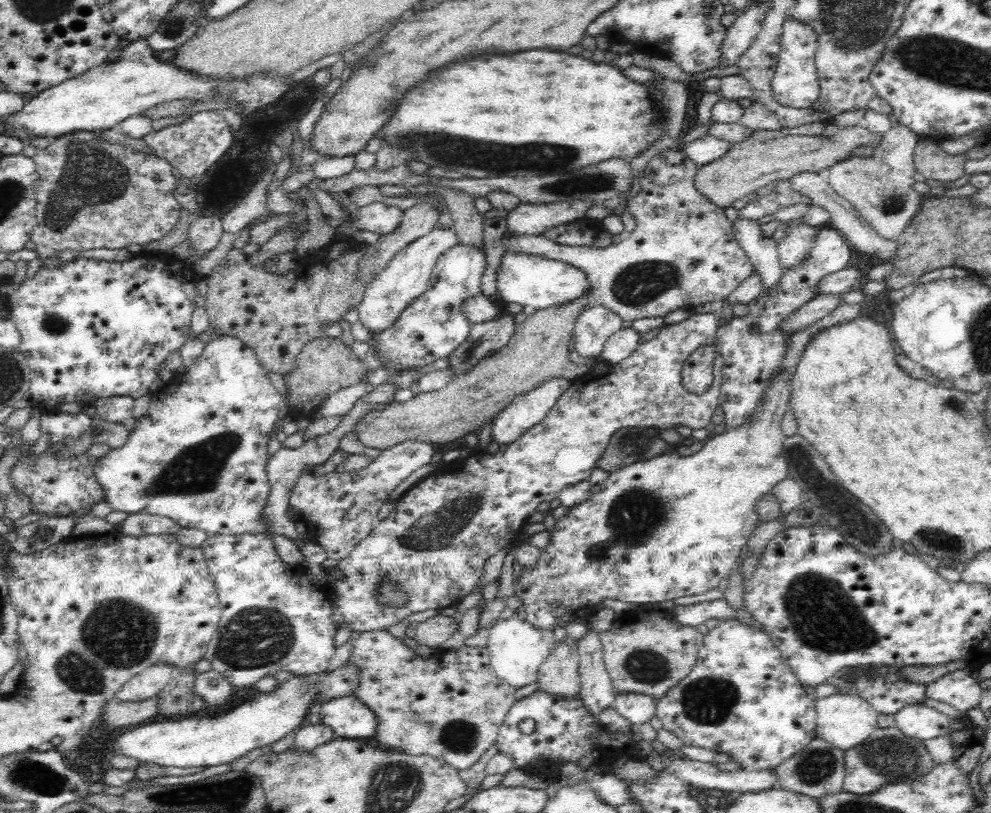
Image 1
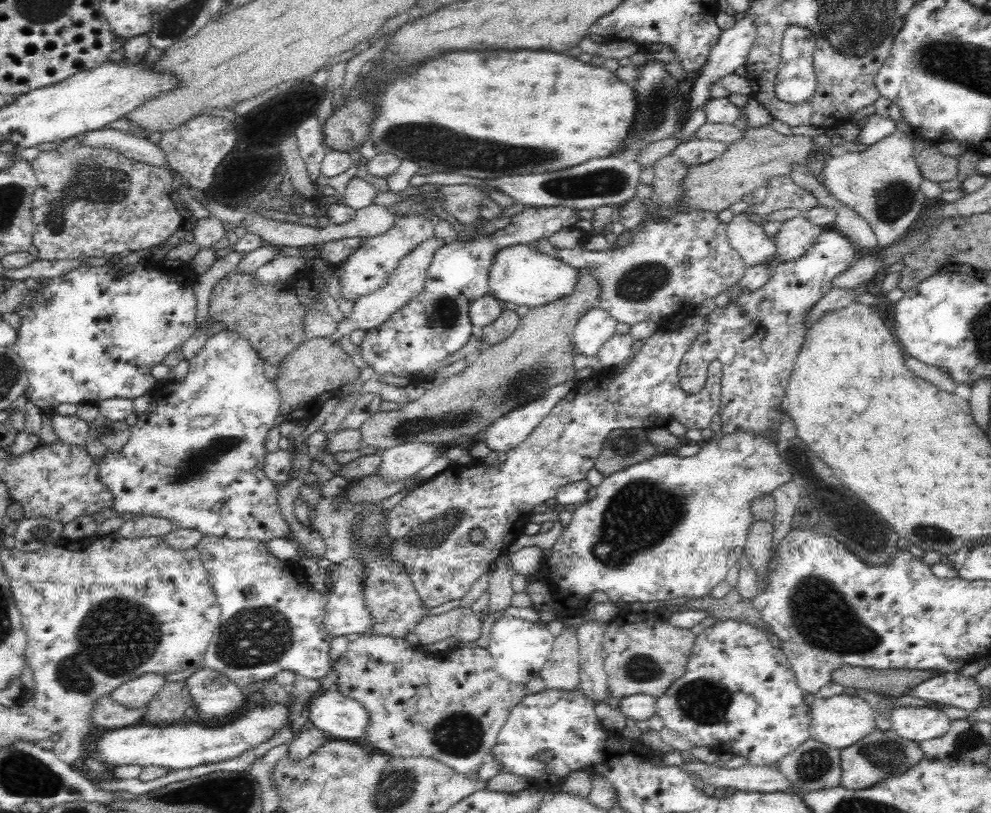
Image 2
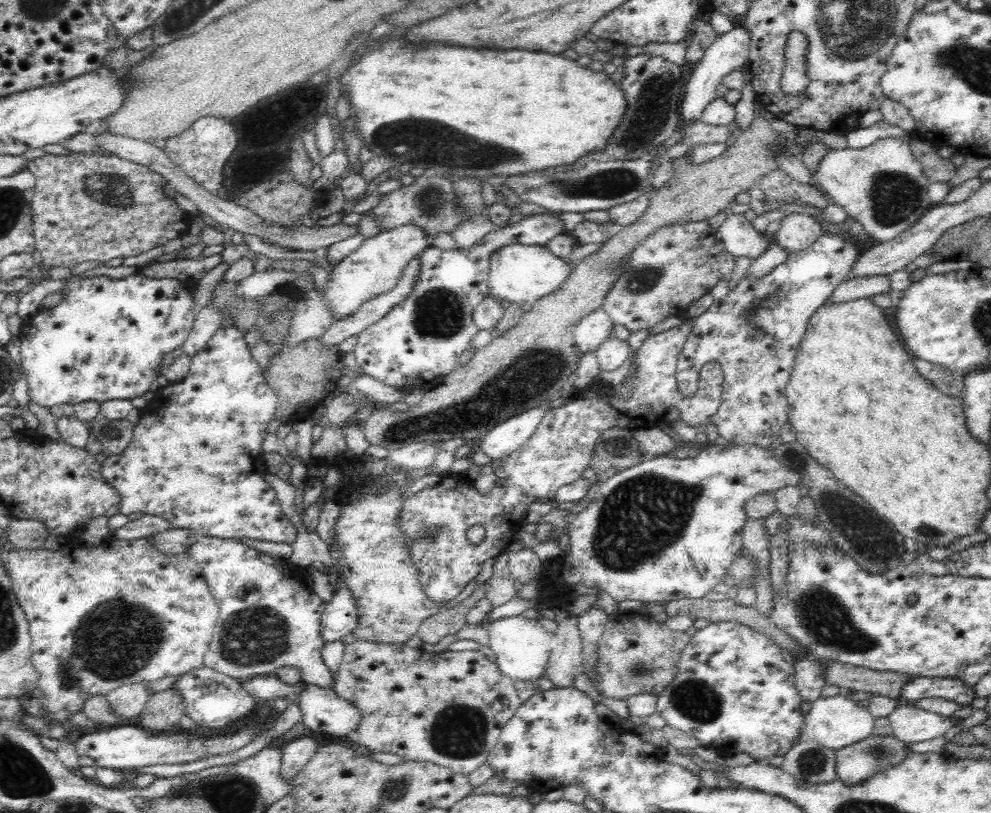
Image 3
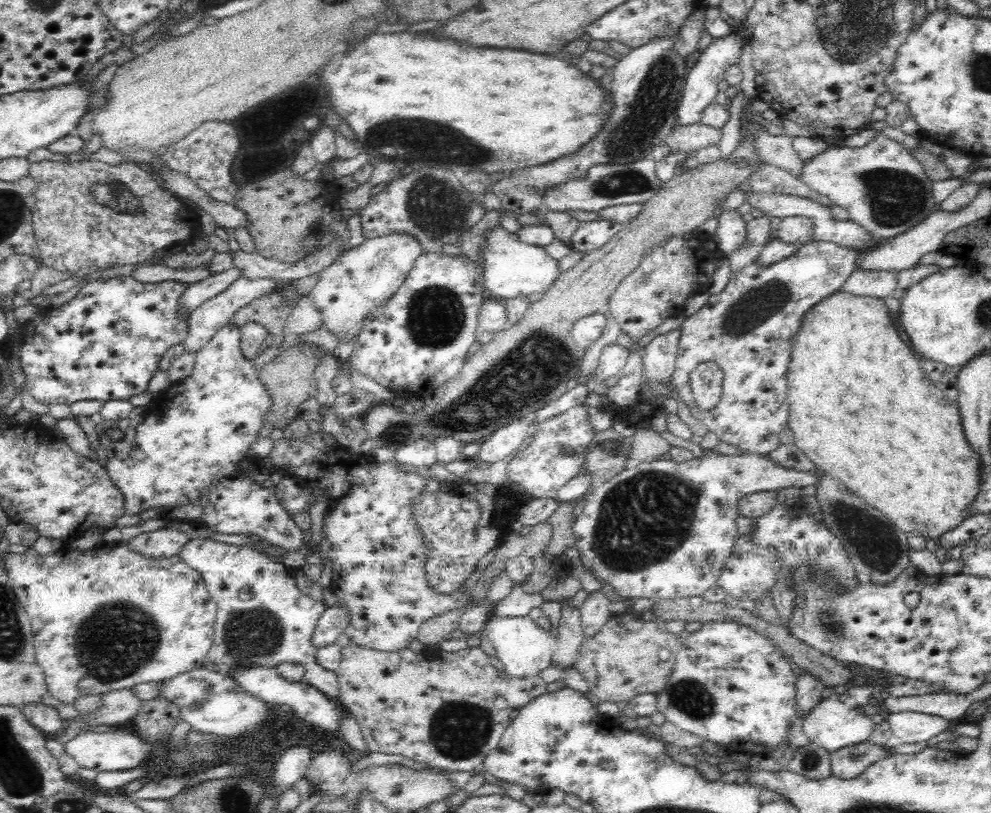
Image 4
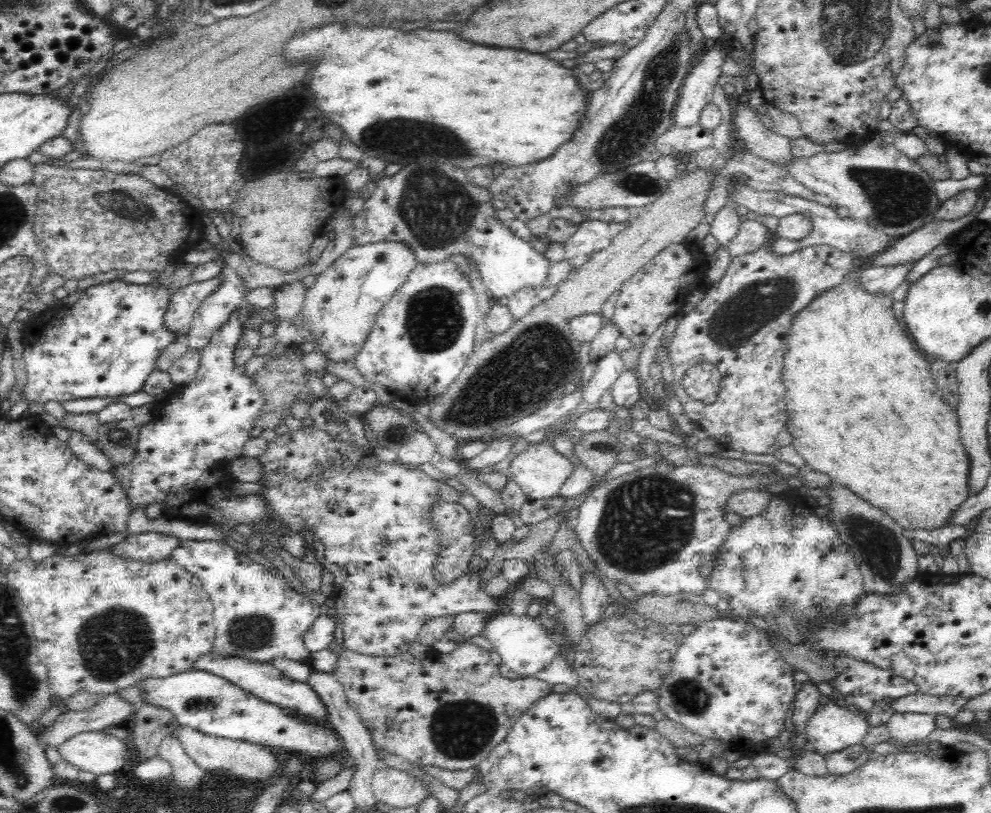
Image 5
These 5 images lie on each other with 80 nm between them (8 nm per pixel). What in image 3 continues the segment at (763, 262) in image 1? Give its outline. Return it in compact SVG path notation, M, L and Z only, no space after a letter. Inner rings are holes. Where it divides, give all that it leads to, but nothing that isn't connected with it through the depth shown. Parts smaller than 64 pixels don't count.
M727 212L726 220L715 233L724 250L734 257L756 259L771 244L769 235L759 236L743 214Z

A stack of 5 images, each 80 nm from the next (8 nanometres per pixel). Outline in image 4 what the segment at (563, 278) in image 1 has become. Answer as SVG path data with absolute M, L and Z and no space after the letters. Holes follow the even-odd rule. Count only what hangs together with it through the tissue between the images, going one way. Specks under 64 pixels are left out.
M496 225L485 232L478 249L484 275L484 288L492 299L510 300L520 294L537 298L545 293L559 276L558 263L548 257L544 247L525 244L520 241L517 234L506 231L501 225Z

